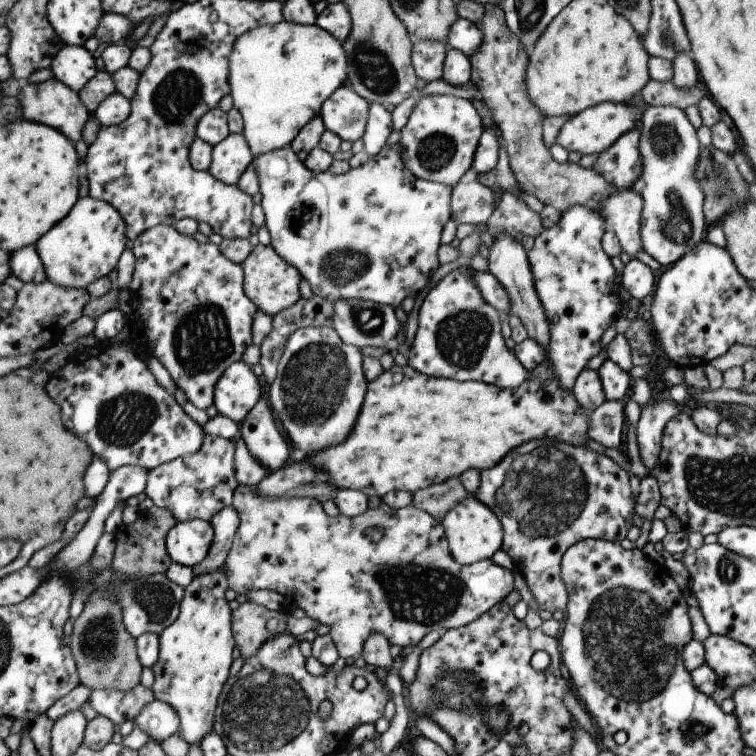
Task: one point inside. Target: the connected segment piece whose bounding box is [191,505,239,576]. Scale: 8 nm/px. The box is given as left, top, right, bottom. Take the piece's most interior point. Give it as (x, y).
(224, 522)

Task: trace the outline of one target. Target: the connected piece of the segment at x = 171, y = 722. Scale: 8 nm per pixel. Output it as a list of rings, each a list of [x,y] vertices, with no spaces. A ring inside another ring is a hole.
[[[153,699],[134,717],[134,726],[146,733],[150,740],[161,742],[178,732],[178,716],[170,704]]]

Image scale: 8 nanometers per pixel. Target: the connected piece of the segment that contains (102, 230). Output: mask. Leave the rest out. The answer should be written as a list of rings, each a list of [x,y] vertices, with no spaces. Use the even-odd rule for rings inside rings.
[[[87,195],[78,198],[71,210],[49,228],[35,245],[47,281],[58,287],[85,289],[94,280],[107,277],[107,274],[116,267],[119,255],[125,249],[126,239],[124,220],[119,213],[110,204]]]

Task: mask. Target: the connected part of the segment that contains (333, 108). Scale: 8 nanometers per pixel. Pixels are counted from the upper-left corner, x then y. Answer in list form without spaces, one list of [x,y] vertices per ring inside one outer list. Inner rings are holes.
[[[341,85],[325,99],[318,115],[329,132],[352,143],[362,138],[368,105],[355,91]]]

